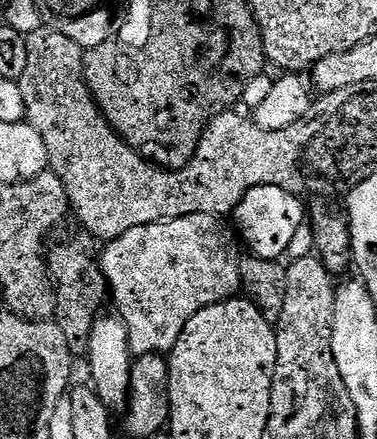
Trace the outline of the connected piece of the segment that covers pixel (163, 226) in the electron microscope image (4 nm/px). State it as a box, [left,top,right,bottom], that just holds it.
[100,214,243,356]

